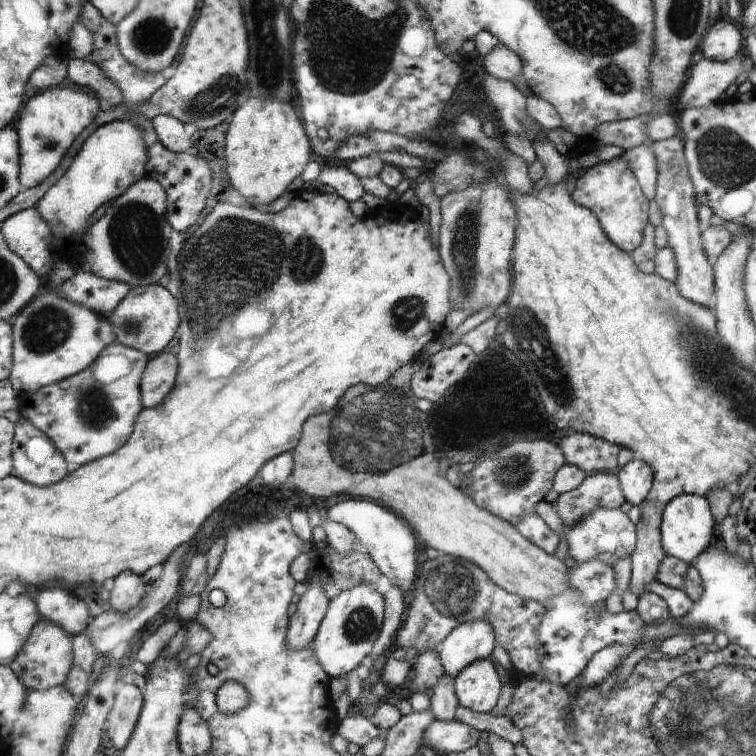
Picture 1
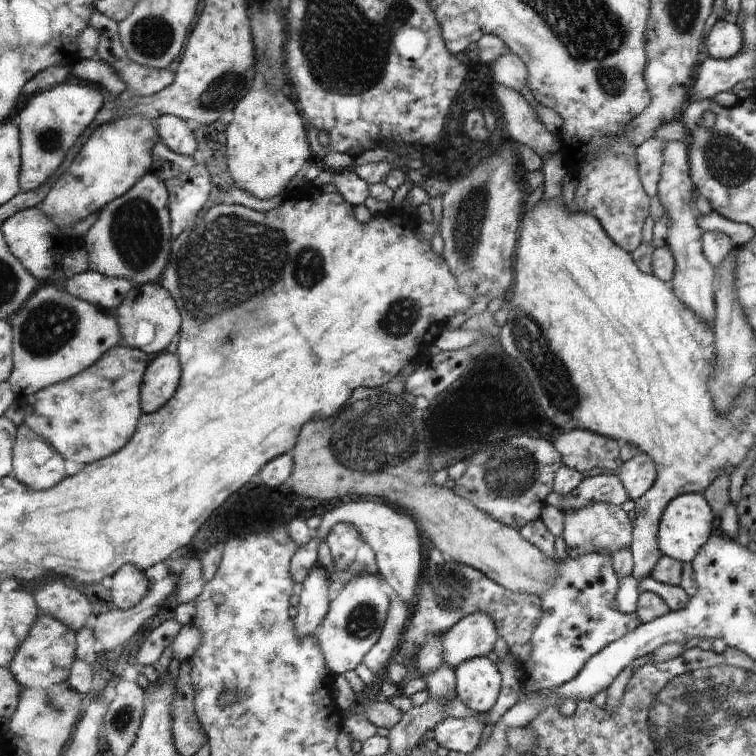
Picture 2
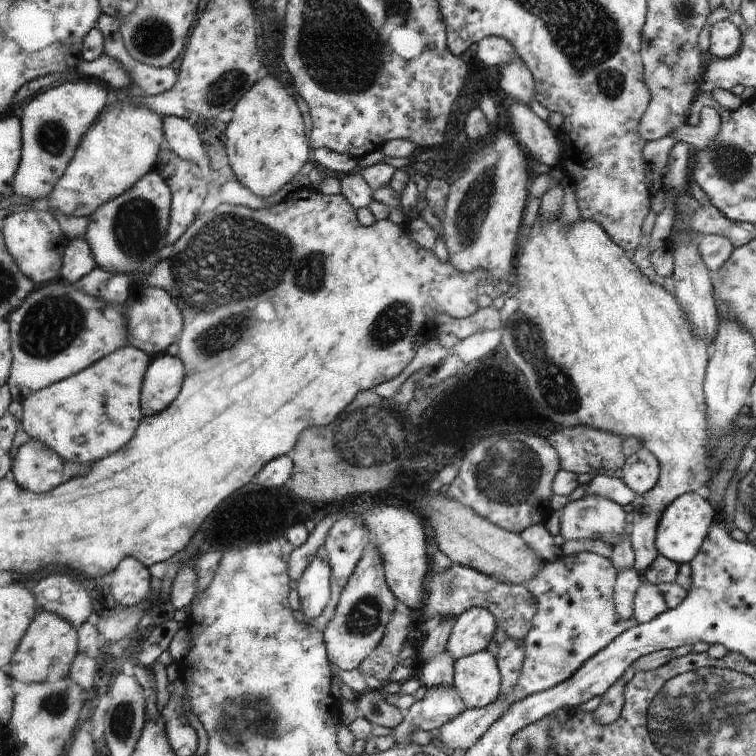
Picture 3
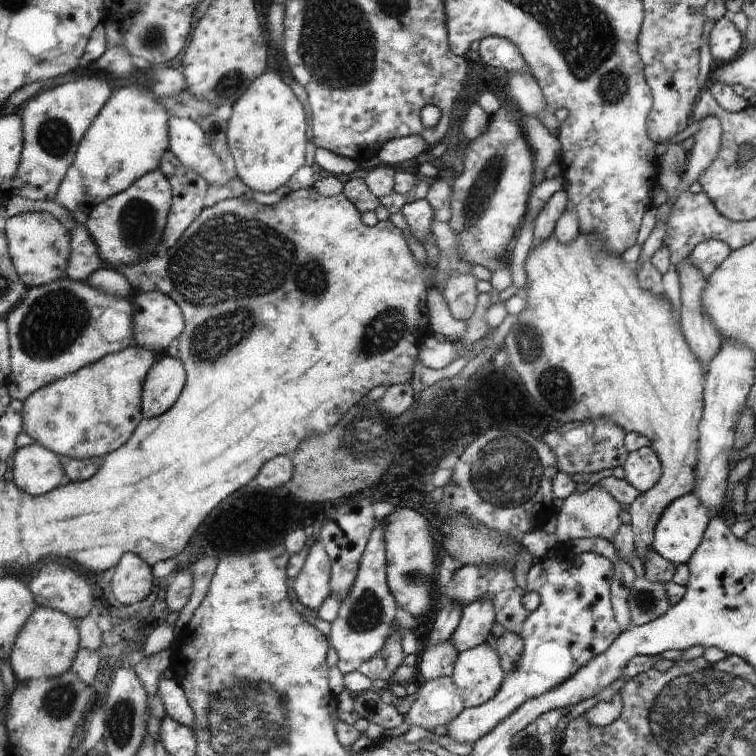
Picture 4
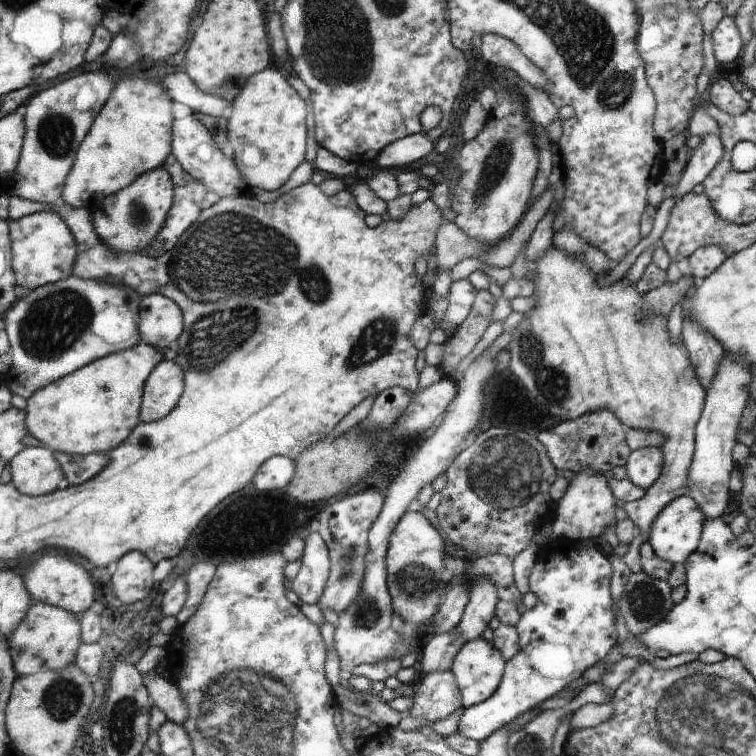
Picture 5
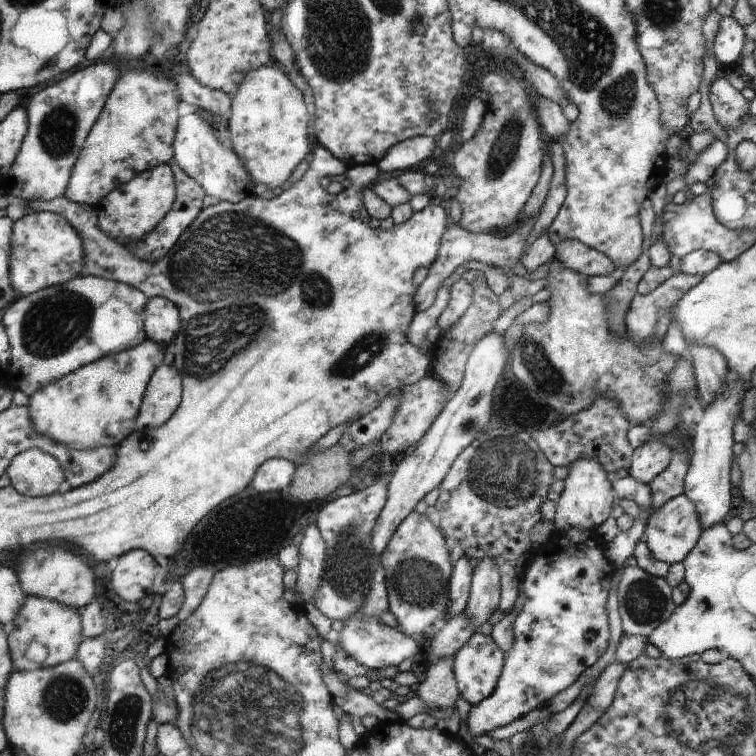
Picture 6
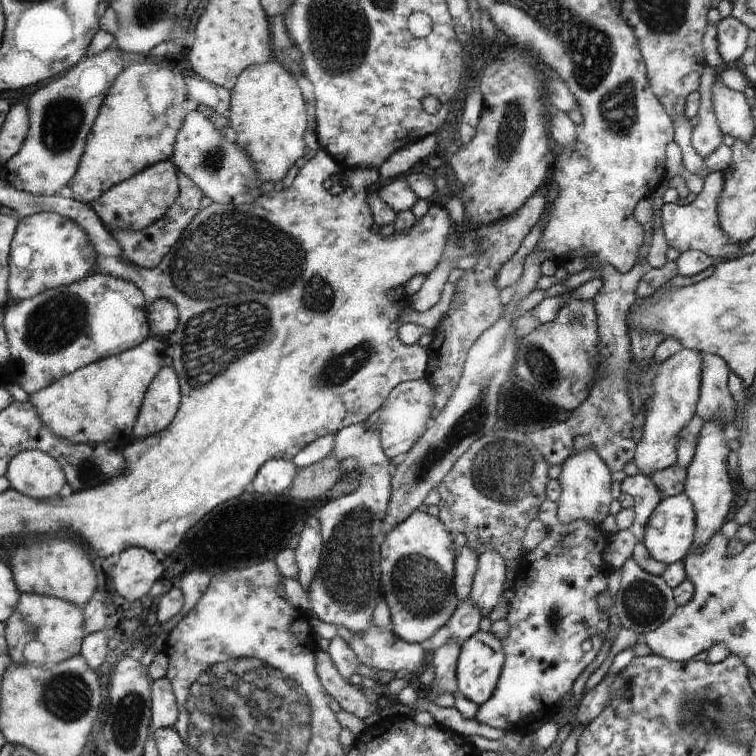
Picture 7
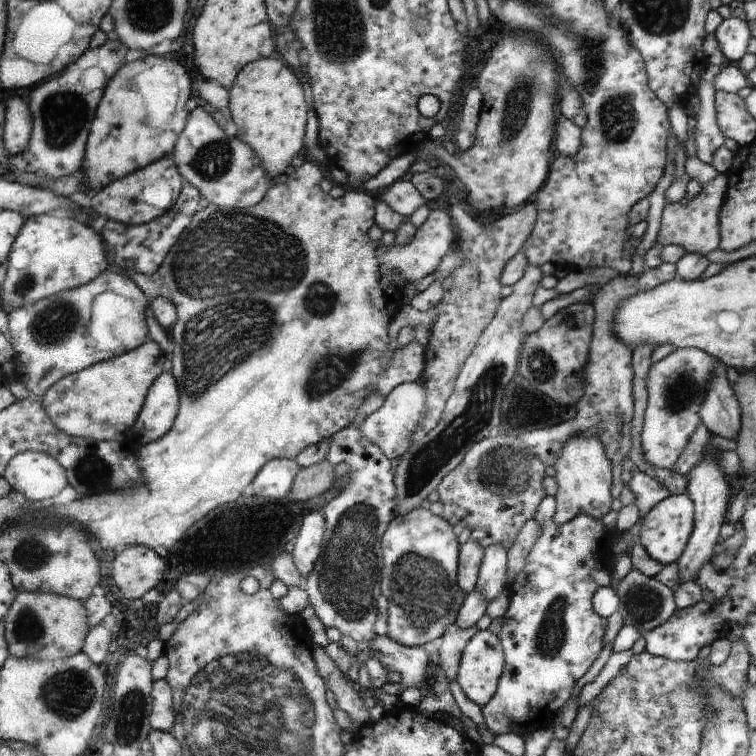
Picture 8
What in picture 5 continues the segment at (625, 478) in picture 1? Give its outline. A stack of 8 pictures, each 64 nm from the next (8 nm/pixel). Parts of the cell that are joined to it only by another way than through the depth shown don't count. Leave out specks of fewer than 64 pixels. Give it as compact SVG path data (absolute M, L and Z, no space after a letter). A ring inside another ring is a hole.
M654 446L640 448L631 452L625 468L630 482L647 490L661 477L665 468L665 455Z

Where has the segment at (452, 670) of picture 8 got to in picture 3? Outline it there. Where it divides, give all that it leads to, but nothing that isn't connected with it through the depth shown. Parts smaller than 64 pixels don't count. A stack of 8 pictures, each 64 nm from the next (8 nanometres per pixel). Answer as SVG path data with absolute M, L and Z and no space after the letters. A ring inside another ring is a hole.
M453 685L426 689L427 692L422 700L413 703L403 715L402 722L392 729L391 735L395 740L395 745L405 747L412 743L410 736L412 736L414 730L430 731L434 730L434 728L440 728L445 722L449 722L449 720L452 720L456 715L462 714L467 709Z

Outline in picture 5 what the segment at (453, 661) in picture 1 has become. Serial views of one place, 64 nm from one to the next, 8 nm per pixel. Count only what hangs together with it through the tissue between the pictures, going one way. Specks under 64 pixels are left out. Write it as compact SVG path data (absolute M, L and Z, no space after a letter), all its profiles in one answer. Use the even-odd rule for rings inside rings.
M480 578L472 584L469 602L457 627L462 640L472 642L483 637L484 630L489 628L490 621L497 614L497 602L498 594L490 578Z

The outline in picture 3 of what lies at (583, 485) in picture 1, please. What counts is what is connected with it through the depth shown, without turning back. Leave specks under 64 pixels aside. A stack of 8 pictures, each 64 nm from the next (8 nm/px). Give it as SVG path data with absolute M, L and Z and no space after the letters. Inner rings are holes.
M596 475L588 484L585 484L585 495L598 495L613 500L615 503L624 506L637 499L633 490L630 490L626 483L617 477L608 475Z

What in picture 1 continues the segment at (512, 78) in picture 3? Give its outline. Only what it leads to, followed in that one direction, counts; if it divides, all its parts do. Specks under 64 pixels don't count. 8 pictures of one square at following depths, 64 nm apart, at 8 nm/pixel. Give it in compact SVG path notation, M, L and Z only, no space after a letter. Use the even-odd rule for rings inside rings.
M500 42L485 54L483 60L486 72L493 77L511 81L521 74L523 64L520 57Z

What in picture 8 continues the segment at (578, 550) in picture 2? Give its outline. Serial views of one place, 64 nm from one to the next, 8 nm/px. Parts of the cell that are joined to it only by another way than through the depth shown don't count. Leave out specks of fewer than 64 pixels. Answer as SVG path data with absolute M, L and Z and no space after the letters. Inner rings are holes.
M576 436L563 446L559 459L553 466L556 469L554 478L557 482L557 493L555 494L557 507L553 516L556 525L560 526L572 521L579 514L602 519L611 511L612 470L610 470L610 459L600 441L595 438L585 439Z

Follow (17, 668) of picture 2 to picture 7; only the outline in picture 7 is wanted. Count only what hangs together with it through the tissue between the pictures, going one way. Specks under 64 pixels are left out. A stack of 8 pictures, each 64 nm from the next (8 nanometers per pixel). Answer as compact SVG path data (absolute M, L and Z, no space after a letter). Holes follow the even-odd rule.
M22 593L12 617L5 623L5 638L8 644L11 661L24 664L24 649L30 641L38 641L46 648L46 662L60 662L73 658L80 653L84 638L85 614L80 608L68 600L54 596Z

